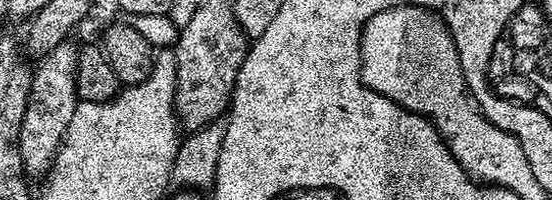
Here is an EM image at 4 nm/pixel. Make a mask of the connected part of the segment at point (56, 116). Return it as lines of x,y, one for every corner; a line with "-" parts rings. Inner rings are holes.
66,40
53,48
50,53
34,67
30,94
27,97
25,114
18,134
18,150
24,175
44,177
50,170
55,159
55,154
63,142
64,132
67,131
73,112
76,111
78,98
76,96
76,62
79,59
78,45

